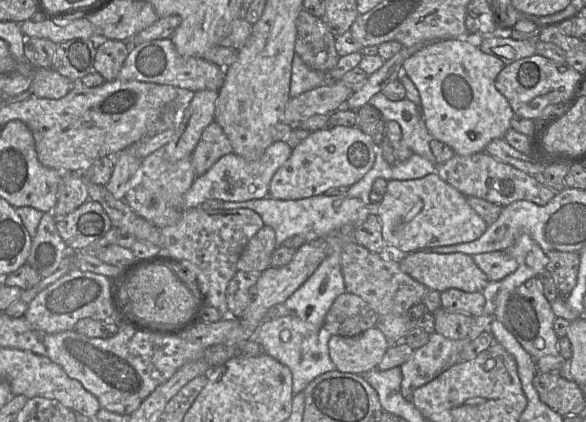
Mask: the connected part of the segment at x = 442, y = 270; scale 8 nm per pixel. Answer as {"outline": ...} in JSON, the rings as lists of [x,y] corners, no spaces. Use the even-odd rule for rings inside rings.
{"outline":[[[416,251],[409,254],[393,252],[393,258],[398,258],[400,269],[429,290],[444,290],[454,288],[464,292],[490,291],[492,285],[486,274],[476,265],[472,256],[455,252],[449,254]]]}

